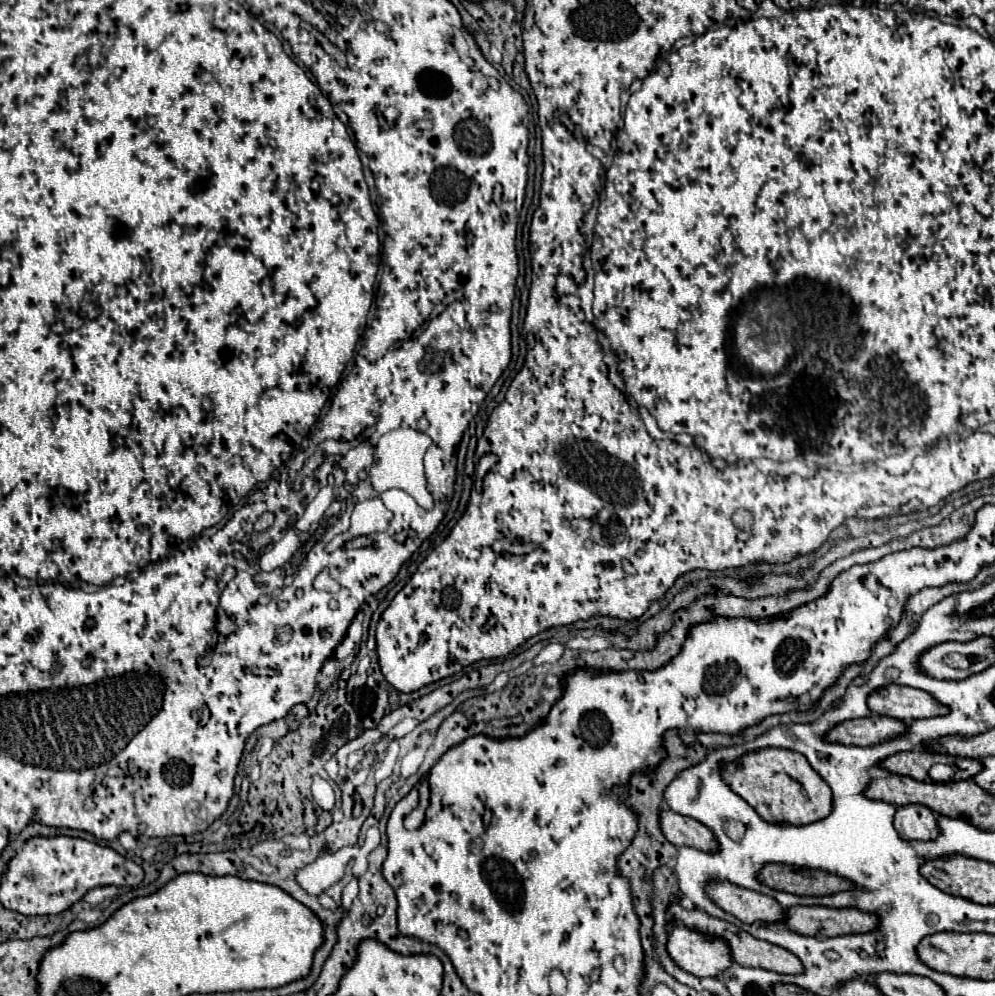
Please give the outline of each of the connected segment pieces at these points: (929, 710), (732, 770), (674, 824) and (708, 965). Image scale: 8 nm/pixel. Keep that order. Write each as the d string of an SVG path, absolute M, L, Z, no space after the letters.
M887 685L869 697L869 709L879 715L889 715L895 719L915 721L927 717L947 715L947 705L935 701L933 695L913 687Z
M759 749L723 767L723 779L741 795L761 819L773 825L809 825L831 813L833 793L829 785L811 769L801 753L787 749Z
M663 811L661 827L663 827L663 835L667 837L667 841L671 841L677 847L687 845L687 847L701 849L705 853L719 851L719 843L715 841L715 835L711 833L711 829L707 829L705 825L701 825L699 821L691 817L683 817L673 811Z
M683 923L671 929L667 949L673 961L695 977L717 977L733 965L731 947L723 937L689 929Z

